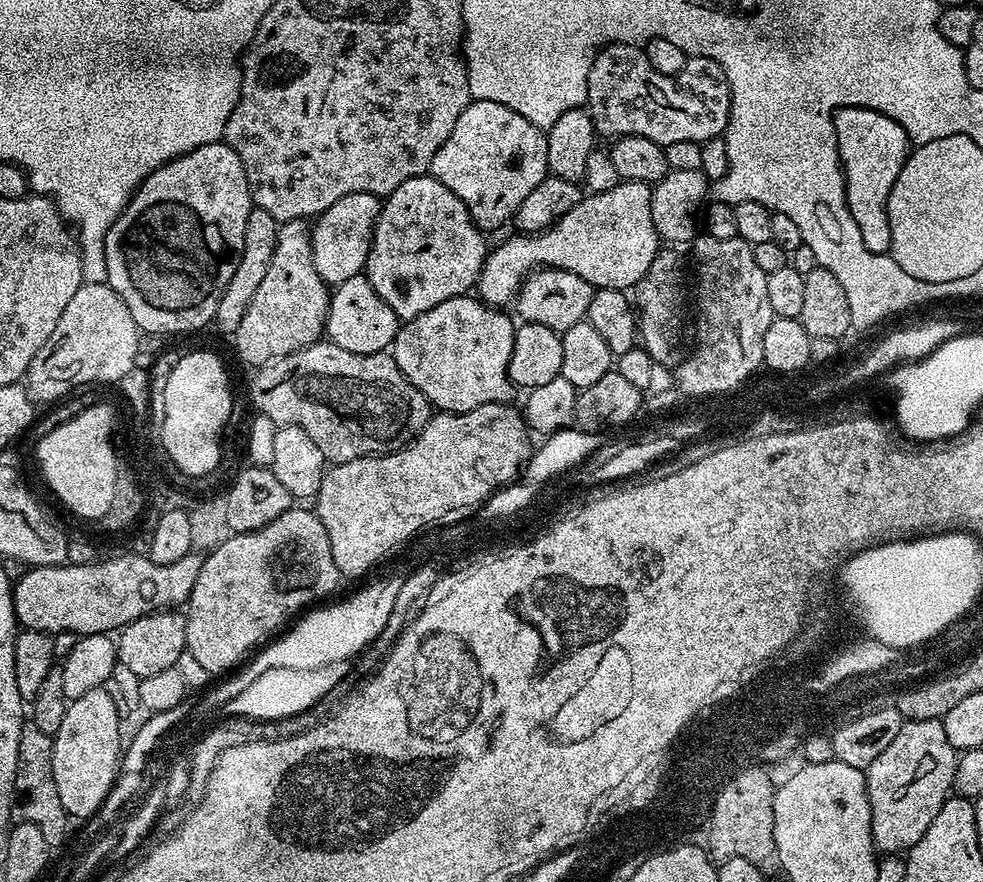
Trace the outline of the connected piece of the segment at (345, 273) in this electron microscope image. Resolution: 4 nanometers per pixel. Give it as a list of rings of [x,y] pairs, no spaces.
[[[369,192],[346,194],[334,206],[320,213],[310,232],[312,261],[325,284],[335,286],[365,271],[372,245],[372,235],[380,217],[381,197]]]

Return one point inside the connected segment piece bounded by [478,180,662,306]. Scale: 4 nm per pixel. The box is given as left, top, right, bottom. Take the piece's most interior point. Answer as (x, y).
(609, 238)

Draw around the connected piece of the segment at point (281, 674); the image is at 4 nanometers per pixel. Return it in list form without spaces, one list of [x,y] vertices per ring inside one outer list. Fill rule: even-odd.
[[[346,660],[310,670],[271,668],[262,674],[262,678],[258,678],[258,682],[250,682],[242,694],[230,698],[230,702],[224,704],[222,712],[225,717],[243,716],[249,720],[281,720],[287,716],[296,716],[315,706],[323,696],[330,694],[330,690],[345,683],[349,679],[348,672],[350,676],[350,664]]]

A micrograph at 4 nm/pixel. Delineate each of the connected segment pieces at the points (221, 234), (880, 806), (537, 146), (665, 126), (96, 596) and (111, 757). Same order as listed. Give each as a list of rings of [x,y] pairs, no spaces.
[[[223,142],[198,146],[178,158],[166,162],[158,170],[154,170],[154,174],[146,177],[130,198],[130,202],[122,210],[120,217],[114,222],[114,226],[110,226],[104,243],[106,274],[108,275],[106,283],[108,287],[116,291],[118,298],[122,298],[122,302],[126,302],[126,310],[130,310],[130,318],[134,318],[136,327],[140,329],[141,333],[196,332],[199,328],[206,327],[207,324],[209,327],[215,321],[218,298],[222,298],[222,290],[226,290],[226,282],[230,282],[230,278],[234,278],[234,270],[238,270],[238,262],[242,258],[242,246],[246,242],[246,218],[250,218],[253,207],[246,170],[242,166],[238,154],[234,154],[232,147]]]
[[[943,719],[938,720],[904,720],[900,725],[894,742],[870,762],[866,769],[868,782],[868,801],[872,811],[872,843],[881,853],[904,854],[915,846],[930,830],[930,822],[942,810],[953,791],[958,753],[954,746],[950,746],[950,738],[946,738]]]
[[[473,100],[462,110],[450,138],[434,154],[430,174],[466,206],[477,228],[500,228],[516,215],[518,206],[549,175],[546,162],[548,137],[522,114],[502,102]]]
[[[607,44],[597,51],[590,66],[586,108],[591,112],[594,126],[601,137],[641,136],[663,145],[670,142],[714,140],[723,137],[728,127],[731,105],[732,95],[726,74],[722,66],[710,58],[691,57],[678,75],[667,76],[658,74],[658,70],[650,66],[650,58],[646,58],[643,47],[635,44]]]
[[[193,550],[186,558],[178,558],[178,562],[155,564],[147,555],[116,556],[113,560],[97,559],[95,563],[78,565],[65,562],[38,568],[29,567],[22,579],[15,581],[12,590],[12,605],[16,615],[16,623],[21,629],[29,632],[74,632],[77,637],[112,634],[124,628],[130,622],[142,618],[157,610],[172,610],[183,605],[194,590],[194,582],[200,573],[202,556]]]
[[[104,686],[87,690],[82,698],[71,701],[62,726],[52,737],[54,786],[58,786],[58,798],[62,798],[62,806],[72,818],[95,817],[113,795],[117,783],[122,757],[120,716],[107,690]]]

